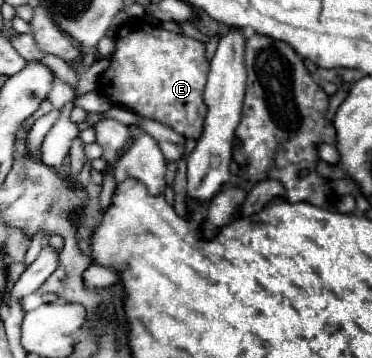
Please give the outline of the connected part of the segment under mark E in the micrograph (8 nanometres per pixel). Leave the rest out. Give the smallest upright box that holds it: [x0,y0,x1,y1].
[97,21,209,139]

